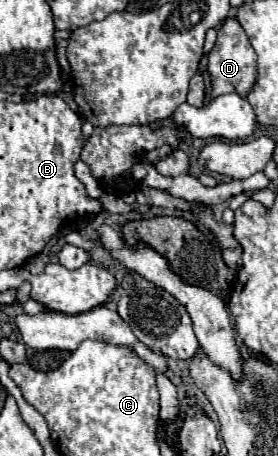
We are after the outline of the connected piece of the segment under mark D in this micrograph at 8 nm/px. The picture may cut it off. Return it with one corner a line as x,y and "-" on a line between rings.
227,18
221,24
219,34
217,34
217,44
209,52
207,72
209,72
209,80
211,80
209,98
217,98
217,96
229,94
229,92
235,92
245,98
251,92
251,88
257,80
257,56
255,56
255,50
251,46
245,30
237,22
237,18

